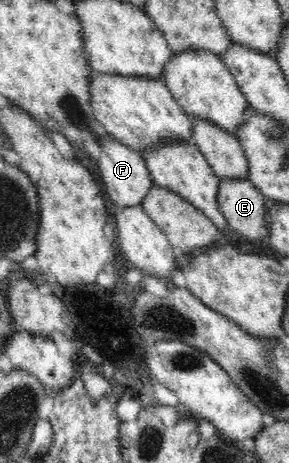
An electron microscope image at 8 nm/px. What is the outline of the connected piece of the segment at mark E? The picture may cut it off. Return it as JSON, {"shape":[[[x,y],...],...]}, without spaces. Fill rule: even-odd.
{"shape":[[[240,178],[220,179],[217,201],[222,216],[237,234],[268,244],[266,198],[252,182]]]}

